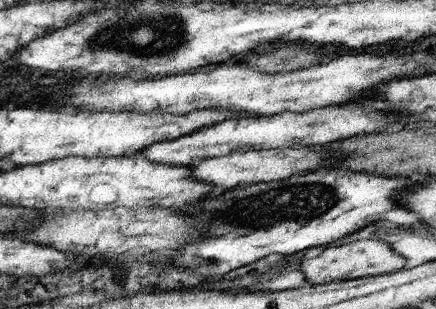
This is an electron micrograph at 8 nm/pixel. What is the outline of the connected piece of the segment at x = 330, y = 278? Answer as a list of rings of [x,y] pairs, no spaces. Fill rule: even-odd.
[[[364,239],[342,246],[326,246],[318,256],[305,259],[301,264],[304,276],[311,285],[323,285],[336,281],[349,281],[362,277],[375,277],[385,275],[403,269],[406,266],[406,258],[395,252],[388,242],[376,239]]]

